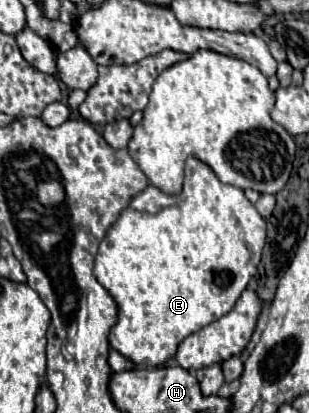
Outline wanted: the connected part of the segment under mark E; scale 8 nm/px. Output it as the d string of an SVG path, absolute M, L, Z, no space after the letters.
M189 157L185 165L183 191L169 195L149 185L109 227L95 257L95 277L113 295L119 307L119 321L111 329L109 343L137 367L157 367L171 359L179 343L217 321L233 309L241 293L257 273L265 245L267 225L255 205L235 185L225 185L209 165Z

